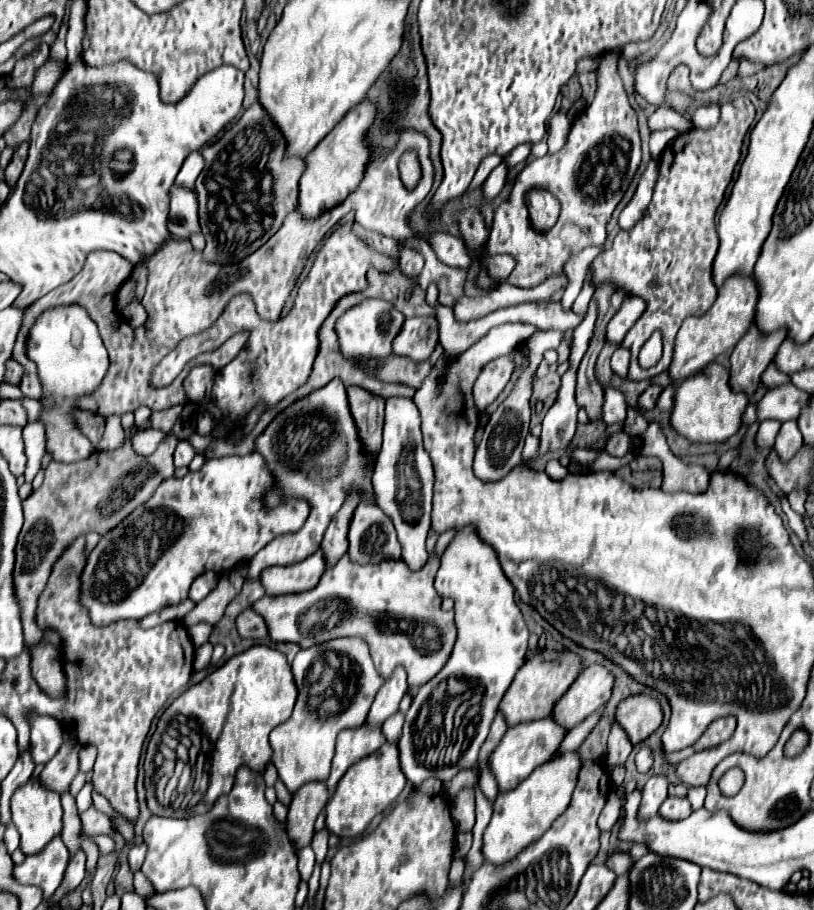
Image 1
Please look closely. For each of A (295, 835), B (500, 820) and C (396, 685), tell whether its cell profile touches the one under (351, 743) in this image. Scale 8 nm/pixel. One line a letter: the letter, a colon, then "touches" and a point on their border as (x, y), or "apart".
A: touches (327, 788)
B: apart
C: touches (372, 726)

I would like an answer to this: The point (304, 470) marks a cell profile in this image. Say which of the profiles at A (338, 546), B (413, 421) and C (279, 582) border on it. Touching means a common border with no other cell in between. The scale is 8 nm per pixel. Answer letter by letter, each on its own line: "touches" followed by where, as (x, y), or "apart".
A: touches (338, 511)
B: touches (371, 479)
C: touches (289, 564)

